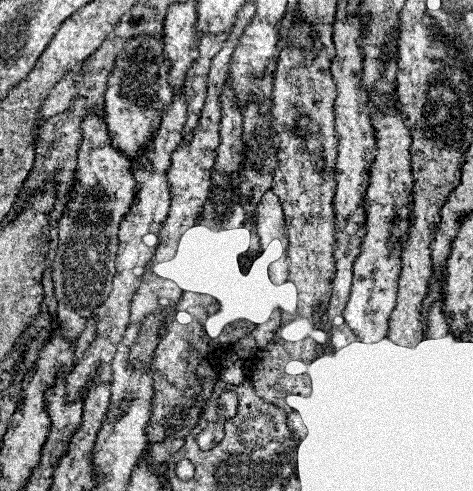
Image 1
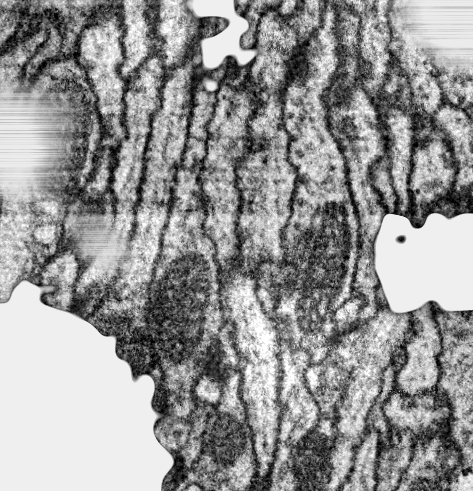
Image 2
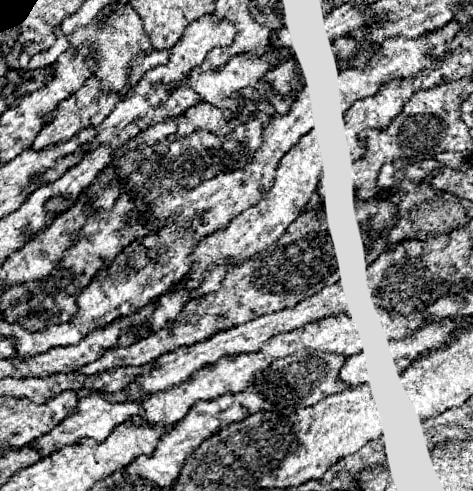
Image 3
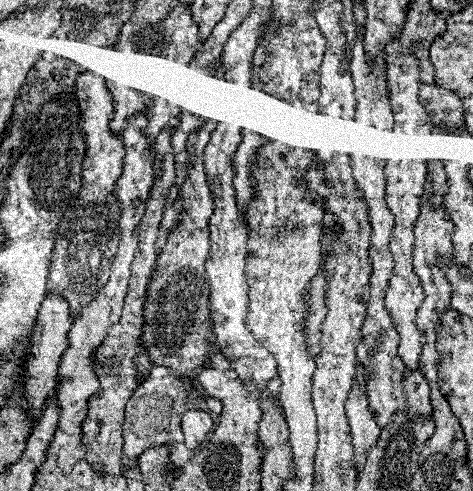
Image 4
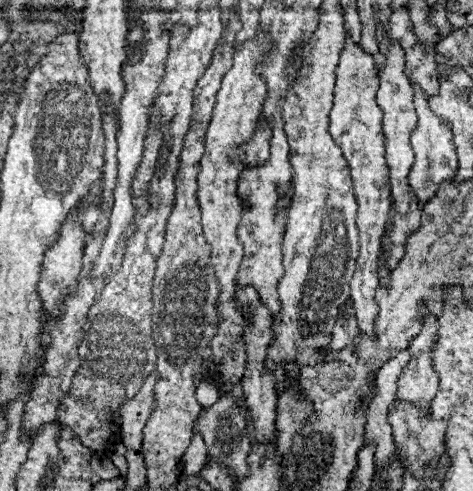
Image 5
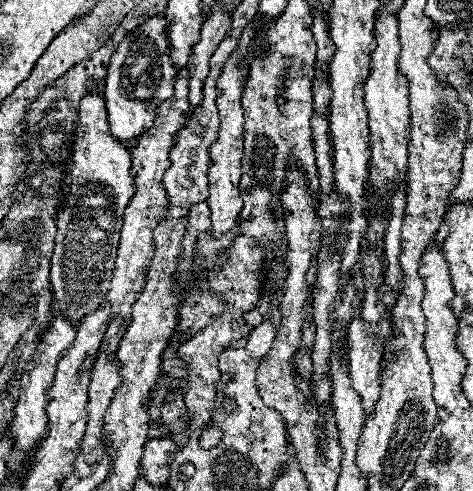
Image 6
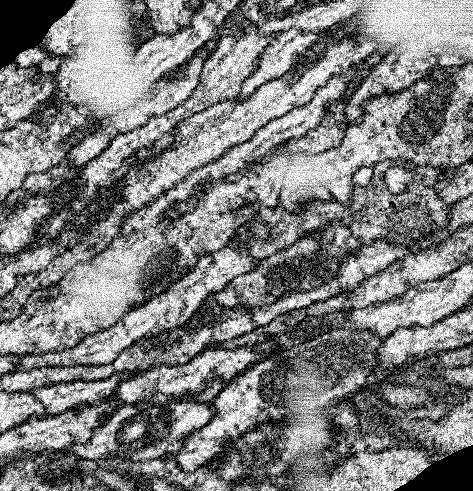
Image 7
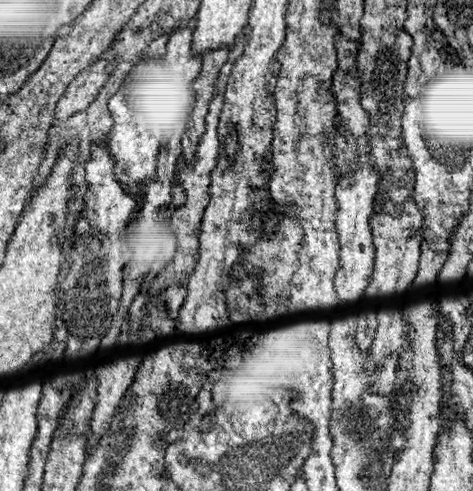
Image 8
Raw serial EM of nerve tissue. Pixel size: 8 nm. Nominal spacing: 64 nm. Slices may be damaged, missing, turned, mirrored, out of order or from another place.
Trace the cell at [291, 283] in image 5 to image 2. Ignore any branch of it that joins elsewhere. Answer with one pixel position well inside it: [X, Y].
[322, 207]

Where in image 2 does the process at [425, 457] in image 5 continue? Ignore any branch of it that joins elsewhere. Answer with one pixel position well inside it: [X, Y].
[418, 412]

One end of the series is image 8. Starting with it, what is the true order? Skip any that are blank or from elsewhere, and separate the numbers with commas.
8, 1, 6, 7, 4, 3, 2, 5

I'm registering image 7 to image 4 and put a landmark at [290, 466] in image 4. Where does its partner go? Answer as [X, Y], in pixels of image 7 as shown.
[375, 77]

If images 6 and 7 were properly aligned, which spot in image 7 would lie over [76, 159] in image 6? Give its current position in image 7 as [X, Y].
[260, 426]

